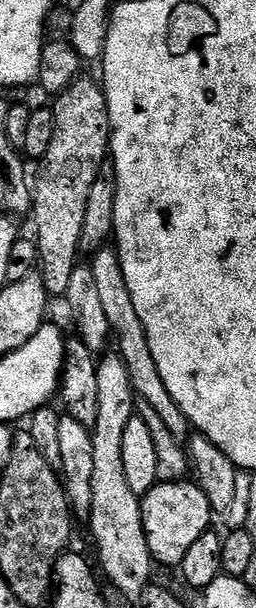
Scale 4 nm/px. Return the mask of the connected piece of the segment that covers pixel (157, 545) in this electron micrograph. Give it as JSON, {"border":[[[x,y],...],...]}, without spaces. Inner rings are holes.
{"border":[[[193,480],[159,481],[141,497],[144,535],[148,539],[148,551],[159,566],[181,566],[184,554],[192,543],[200,539],[211,528],[210,504],[208,495]]]}

